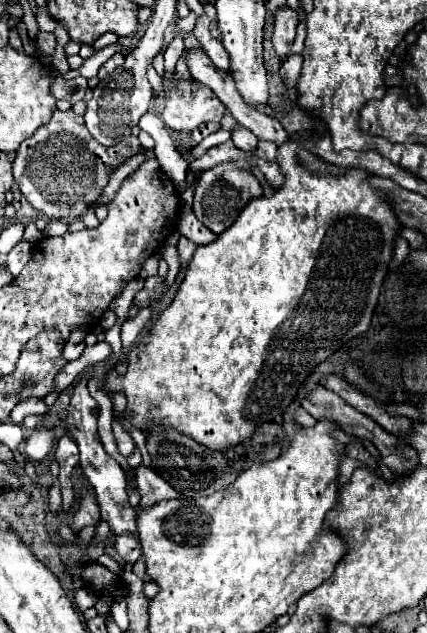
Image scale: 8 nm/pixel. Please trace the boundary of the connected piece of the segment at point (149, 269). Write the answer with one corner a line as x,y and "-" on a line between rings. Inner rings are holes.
156,255
148,257
146,263
142,265
142,271
140,271
140,277
142,277
142,279
146,279
146,277
150,277
150,275
158,275
158,257
156,257

